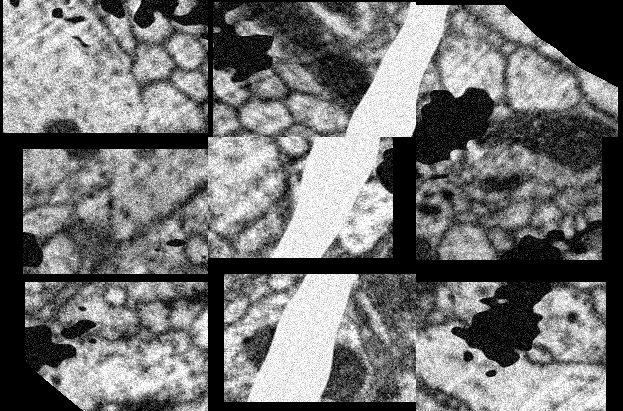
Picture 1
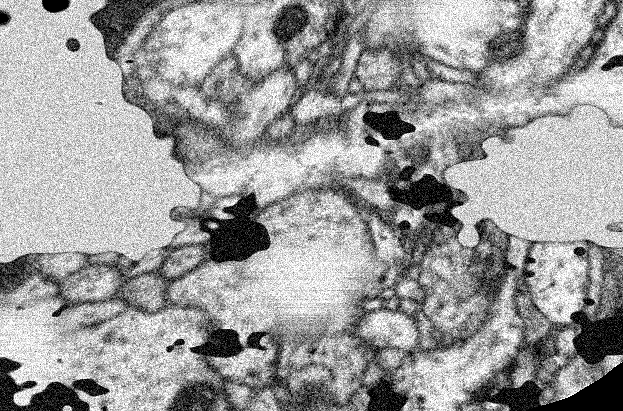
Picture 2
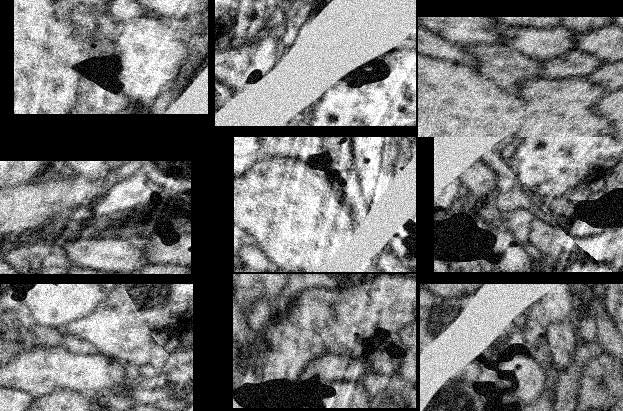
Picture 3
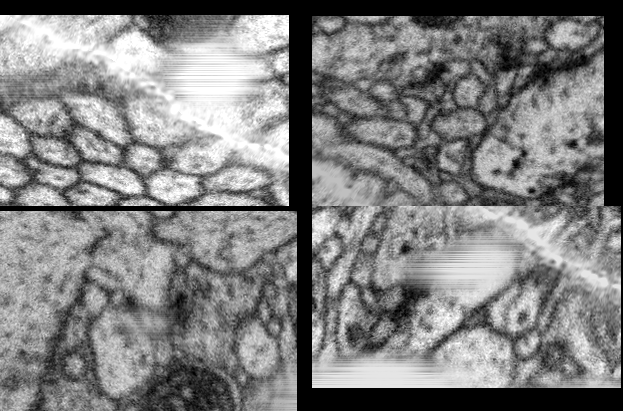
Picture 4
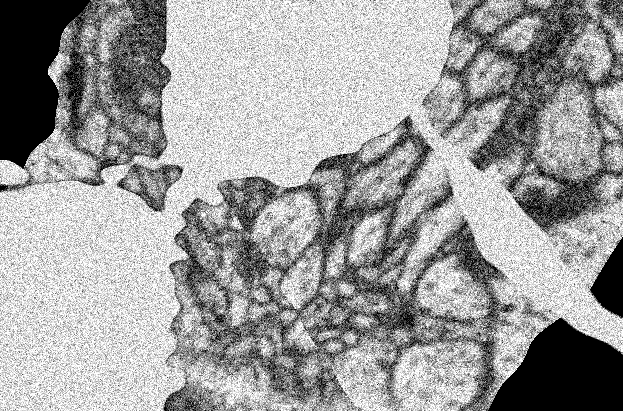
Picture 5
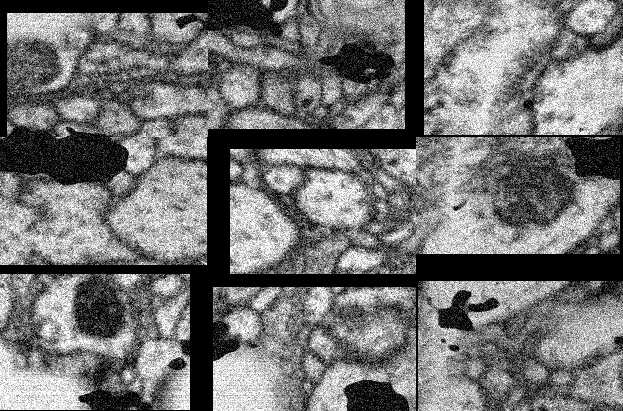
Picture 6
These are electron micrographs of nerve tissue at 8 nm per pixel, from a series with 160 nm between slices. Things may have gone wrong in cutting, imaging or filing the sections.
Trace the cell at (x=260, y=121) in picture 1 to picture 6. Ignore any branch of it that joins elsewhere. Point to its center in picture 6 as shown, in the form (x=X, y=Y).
(x=137, y=154)

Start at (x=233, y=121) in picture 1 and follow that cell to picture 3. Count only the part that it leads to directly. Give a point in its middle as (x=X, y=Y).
(x=621, y=74)

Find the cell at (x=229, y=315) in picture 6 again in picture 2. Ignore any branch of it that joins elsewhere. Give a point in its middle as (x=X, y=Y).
(x=387, y=329)

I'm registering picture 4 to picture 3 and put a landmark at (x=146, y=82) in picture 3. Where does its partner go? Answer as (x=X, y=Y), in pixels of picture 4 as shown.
(x=123, y=394)

